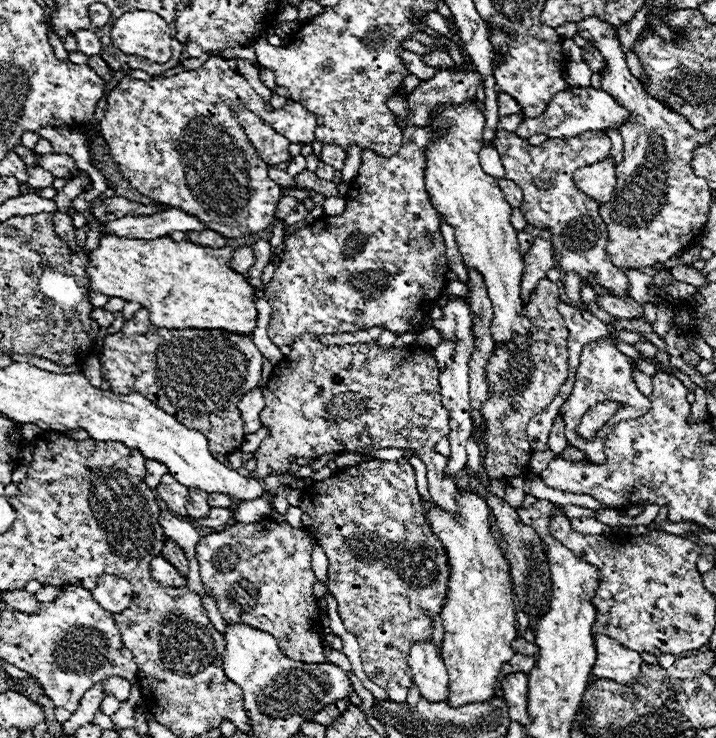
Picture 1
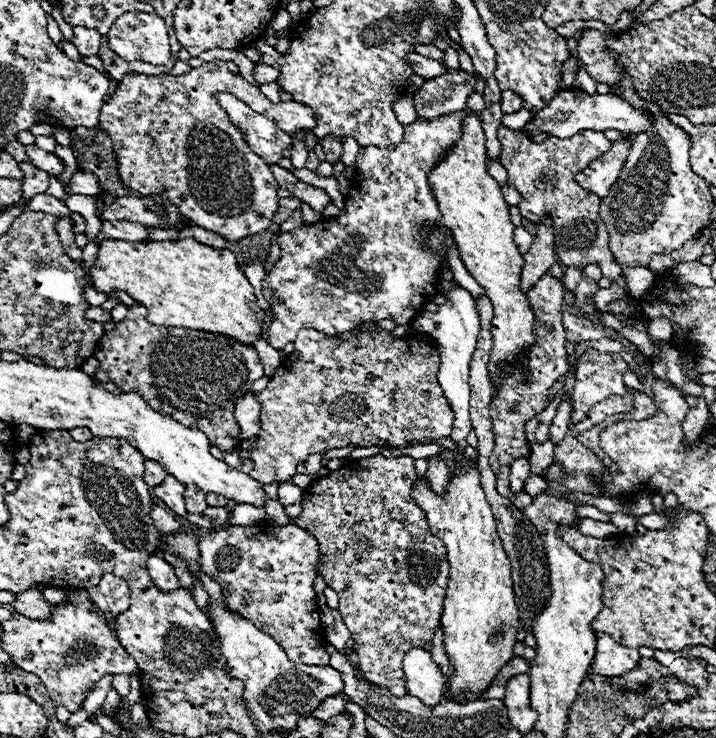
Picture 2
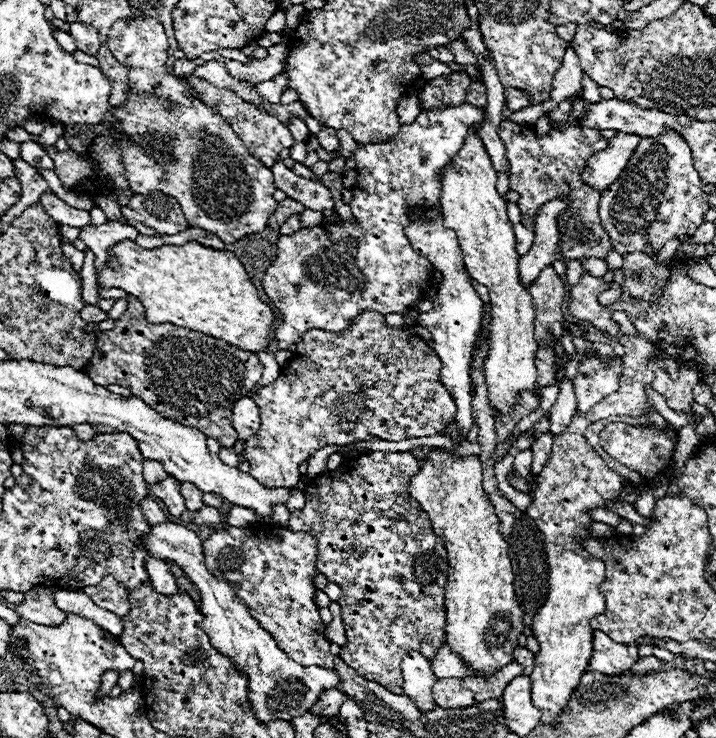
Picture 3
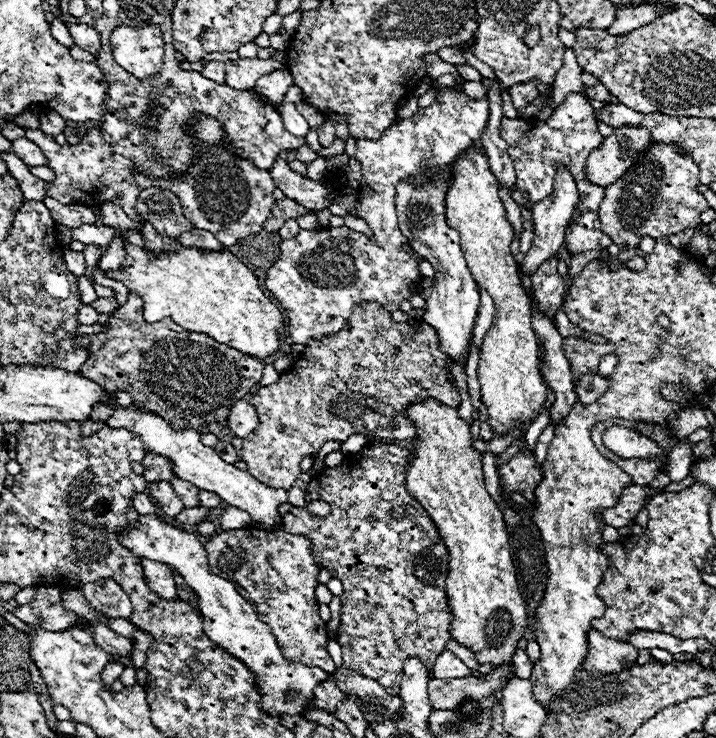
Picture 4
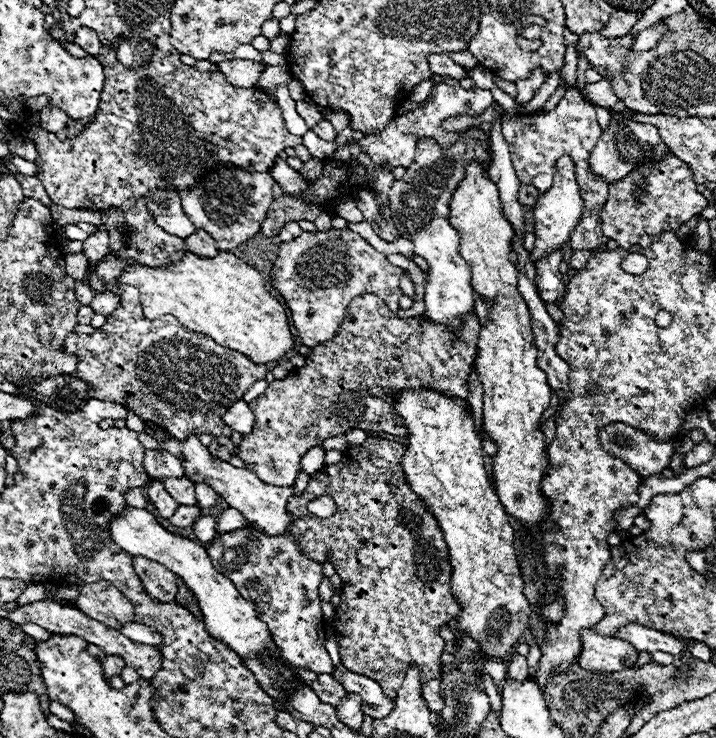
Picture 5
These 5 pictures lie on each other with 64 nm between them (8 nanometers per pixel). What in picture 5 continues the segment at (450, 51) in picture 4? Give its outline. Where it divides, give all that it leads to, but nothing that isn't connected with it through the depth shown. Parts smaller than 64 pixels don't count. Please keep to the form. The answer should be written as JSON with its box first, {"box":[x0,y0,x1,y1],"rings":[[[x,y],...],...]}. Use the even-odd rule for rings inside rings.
{"box":[448,50,478,68],"rings":[[[464,50],[464,52],[450,52],[448,54],[456,64],[460,64],[460,66],[464,66],[464,68],[476,68],[478,66],[478,60],[474,58],[474,54],[470,54],[468,50]]]}

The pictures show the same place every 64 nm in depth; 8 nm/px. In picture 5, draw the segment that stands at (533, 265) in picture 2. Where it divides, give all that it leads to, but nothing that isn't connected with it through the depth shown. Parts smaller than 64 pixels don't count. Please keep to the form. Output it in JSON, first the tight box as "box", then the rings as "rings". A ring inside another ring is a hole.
{"box":[530,156,584,260],"rings":[[[562,156],[554,164],[554,182],[548,192],[544,192],[538,202],[534,204],[534,222],[536,222],[536,248],[530,252],[532,260],[538,260],[540,256],[560,248],[568,238],[570,232],[578,226],[578,220],[582,216],[584,200],[580,196],[580,186],[576,180],[576,170],[574,170],[574,160],[570,156]]]}

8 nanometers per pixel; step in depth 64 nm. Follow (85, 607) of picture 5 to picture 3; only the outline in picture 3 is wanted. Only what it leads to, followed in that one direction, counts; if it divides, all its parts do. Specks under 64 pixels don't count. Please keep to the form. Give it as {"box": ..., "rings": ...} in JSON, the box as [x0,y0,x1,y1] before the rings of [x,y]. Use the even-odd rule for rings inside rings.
{"box":[82,576,130,616],"rings":[[[106,576],[106,584],[86,586],[82,592],[88,594],[94,604],[98,604],[100,608],[110,610],[118,616],[126,616],[130,612],[130,602],[128,602],[126,588],[118,580],[114,580],[112,576]]]}

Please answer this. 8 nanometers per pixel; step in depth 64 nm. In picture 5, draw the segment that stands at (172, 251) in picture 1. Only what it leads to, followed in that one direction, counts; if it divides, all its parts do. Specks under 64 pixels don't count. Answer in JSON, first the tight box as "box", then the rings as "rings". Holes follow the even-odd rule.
{"box":[120,252,296,364],"rings":[[[186,252],[184,260],[170,268],[126,266],[126,270],[120,276],[120,282],[138,288],[144,316],[148,316],[150,320],[156,320],[162,314],[170,314],[184,328],[214,338],[224,348],[230,348],[248,356],[254,364],[268,364],[268,362],[280,360],[284,358],[284,354],[296,348],[296,336],[290,332],[284,306],[268,292],[264,276],[230,252],[220,252],[214,258],[198,258],[196,254]]]}

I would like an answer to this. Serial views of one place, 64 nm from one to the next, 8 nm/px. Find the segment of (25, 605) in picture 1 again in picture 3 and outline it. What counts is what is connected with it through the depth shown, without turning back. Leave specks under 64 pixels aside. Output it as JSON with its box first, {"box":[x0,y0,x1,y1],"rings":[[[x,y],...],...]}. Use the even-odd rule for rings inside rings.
{"box":[16,588,66,626],"rings":[[[32,588],[26,592],[26,600],[16,606],[16,614],[24,620],[44,626],[60,626],[66,620],[66,612],[54,602],[50,588]]]}

